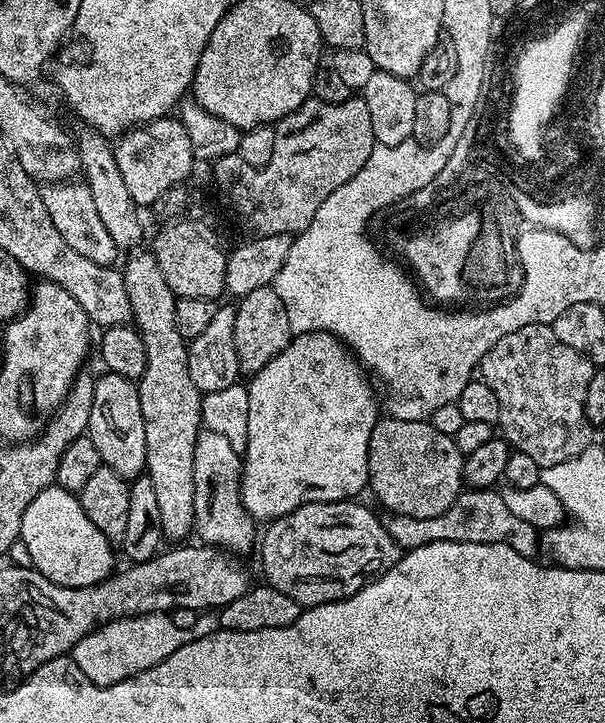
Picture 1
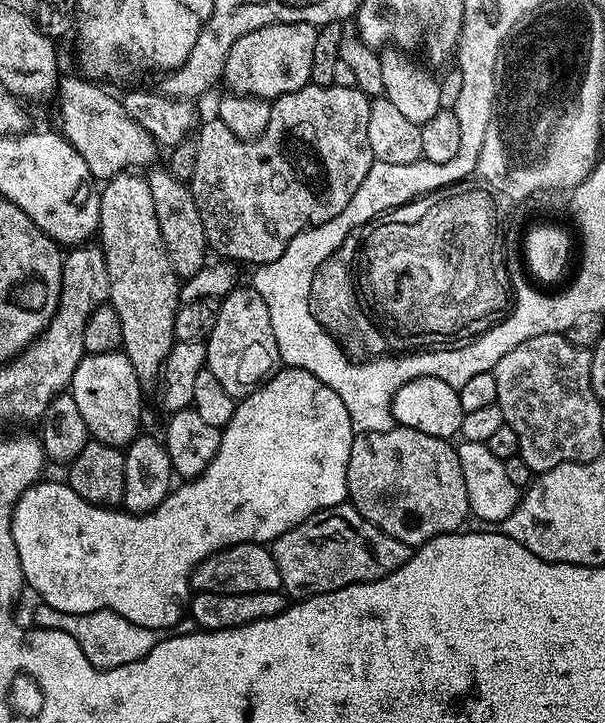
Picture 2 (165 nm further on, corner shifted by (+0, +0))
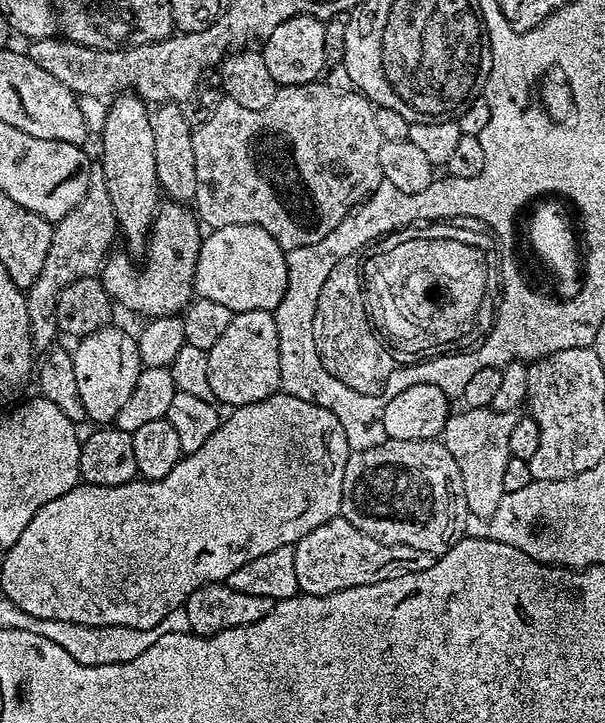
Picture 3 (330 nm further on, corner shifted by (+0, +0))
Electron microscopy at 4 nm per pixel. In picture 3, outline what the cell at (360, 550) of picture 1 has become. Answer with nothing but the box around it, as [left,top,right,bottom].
[294,515,437,596]

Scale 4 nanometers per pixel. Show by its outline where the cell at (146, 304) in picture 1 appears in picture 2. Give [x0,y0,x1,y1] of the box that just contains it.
[98,175,182,385]

